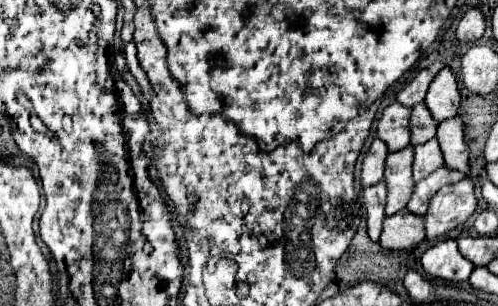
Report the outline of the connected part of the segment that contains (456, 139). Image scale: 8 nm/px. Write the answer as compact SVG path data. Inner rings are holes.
M459 117L449 119L447 123L439 123L437 141L443 151L445 167L461 173L469 173L469 151L463 137L463 123Z

